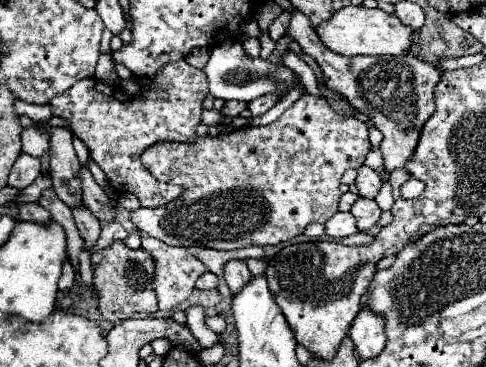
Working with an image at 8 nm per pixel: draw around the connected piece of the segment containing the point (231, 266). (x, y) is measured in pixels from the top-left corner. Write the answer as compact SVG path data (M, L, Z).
M231 260L223 266L223 278L227 282L227 286L231 288L231 292L237 292L239 288L243 288L243 284L247 284L251 272L247 268L247 264L243 260Z

